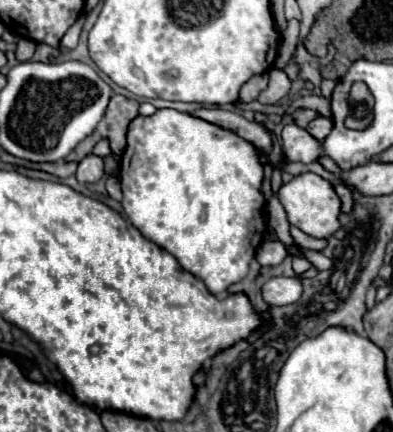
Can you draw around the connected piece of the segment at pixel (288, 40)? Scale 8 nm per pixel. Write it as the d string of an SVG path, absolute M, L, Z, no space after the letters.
M289 20L287 24L287 30L281 32L281 40L279 40L279 48L277 48L277 60L275 60L275 68L283 68L293 52L295 52L295 46L297 46L297 40L299 40L299 22L297 20Z

